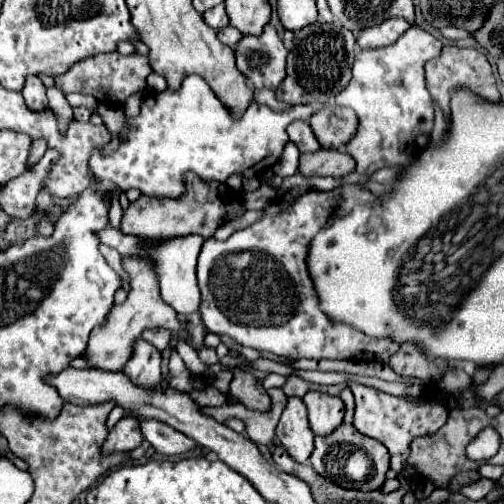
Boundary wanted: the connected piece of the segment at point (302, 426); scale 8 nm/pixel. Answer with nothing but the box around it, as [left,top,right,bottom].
[277,397,315,463]

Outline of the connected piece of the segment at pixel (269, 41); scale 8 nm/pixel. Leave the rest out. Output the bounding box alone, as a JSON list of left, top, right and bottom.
[233,25,287,89]

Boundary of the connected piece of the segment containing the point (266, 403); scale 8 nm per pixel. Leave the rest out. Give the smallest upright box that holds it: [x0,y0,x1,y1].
[229,369,271,411]

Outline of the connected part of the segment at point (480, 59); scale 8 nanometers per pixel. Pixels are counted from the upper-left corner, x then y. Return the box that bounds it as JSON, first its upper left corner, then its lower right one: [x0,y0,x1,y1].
[425,45,501,117]

